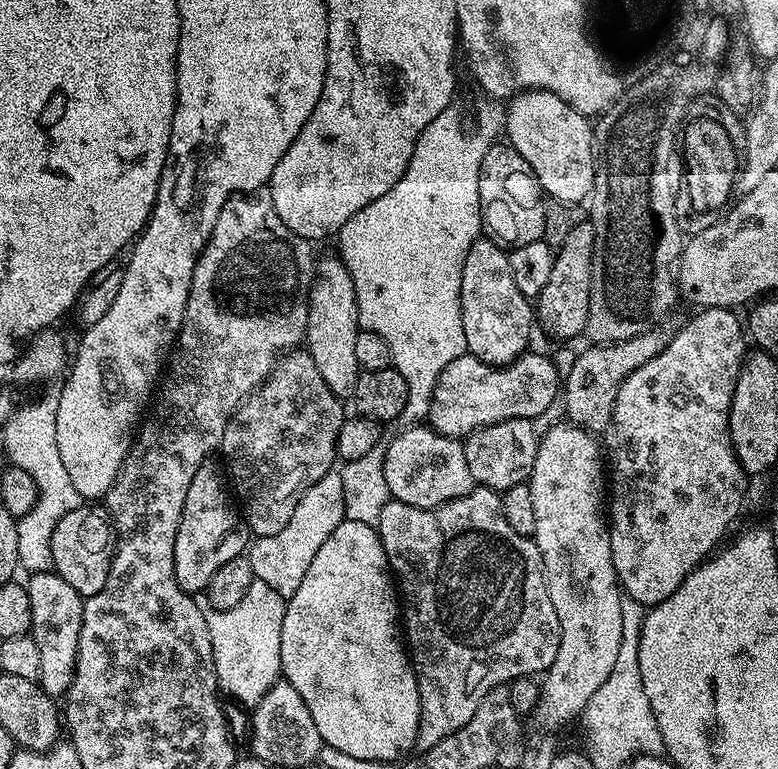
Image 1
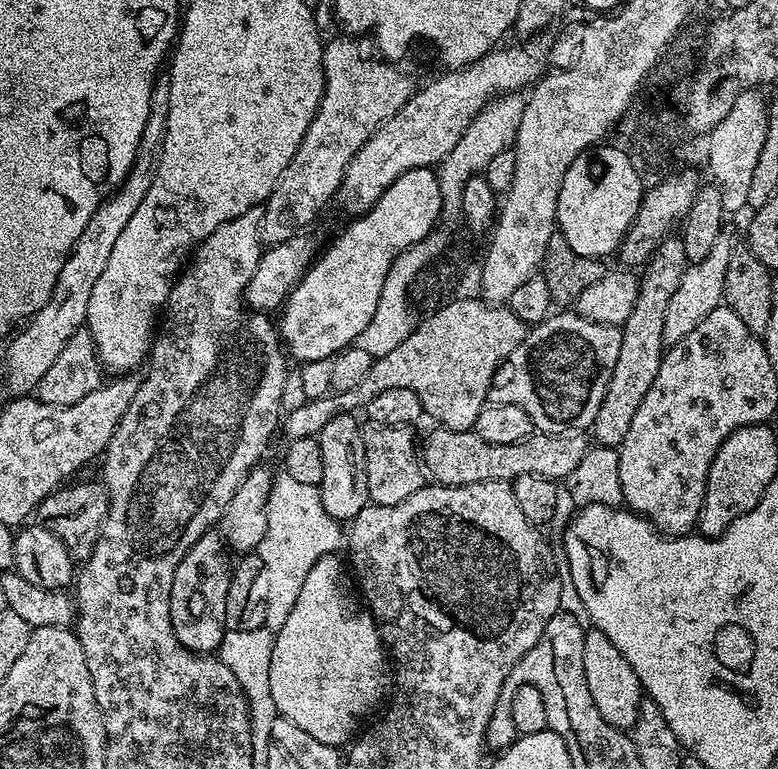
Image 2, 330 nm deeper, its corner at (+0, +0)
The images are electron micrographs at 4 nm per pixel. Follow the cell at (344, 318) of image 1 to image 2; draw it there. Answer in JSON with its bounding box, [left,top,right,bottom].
[318,412,368,522]

